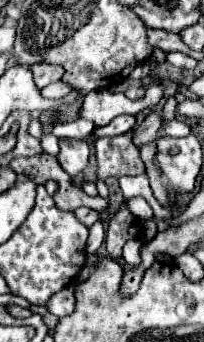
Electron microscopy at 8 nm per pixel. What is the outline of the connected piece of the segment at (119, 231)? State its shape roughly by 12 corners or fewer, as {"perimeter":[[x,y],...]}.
{"perimeter":[[123,203],[111,217],[105,247],[121,257],[125,241],[141,237],[141,223]]}

